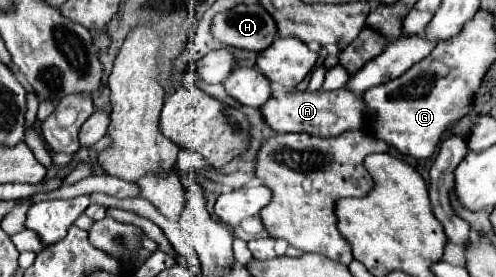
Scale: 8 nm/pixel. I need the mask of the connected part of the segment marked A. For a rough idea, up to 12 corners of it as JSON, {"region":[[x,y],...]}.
{"region":[[348,89],[272,91],[258,109],[274,133],[362,129]]}

